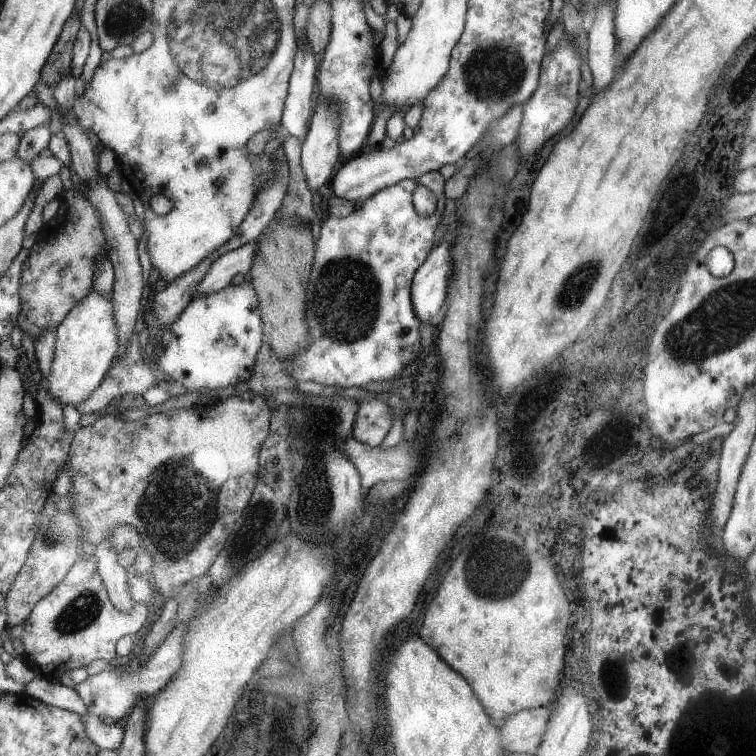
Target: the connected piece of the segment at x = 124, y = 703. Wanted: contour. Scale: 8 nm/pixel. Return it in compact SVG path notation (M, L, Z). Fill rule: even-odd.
M188 621L180 622L172 629L169 636L161 644L150 660L145 663L129 663L124 666L106 668L103 672L96 675L88 675L88 678L74 687L74 692L80 695L84 704L88 706L90 715L101 718L107 722L124 722L134 708L134 704L143 698L152 698L158 694L164 686L168 686L178 668L182 666L182 638L184 630L190 624Z

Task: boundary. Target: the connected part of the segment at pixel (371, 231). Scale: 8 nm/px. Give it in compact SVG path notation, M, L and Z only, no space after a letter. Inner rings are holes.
M430 171L420 178L404 179L380 190L372 198L356 204L354 212L346 217L331 217L321 222L313 272L310 273L306 293L306 326L310 330L310 344L302 352L281 359L296 382L362 388L368 382L396 378L410 362L414 362L414 350L418 358L420 320L414 312L413 277L434 248L434 234L446 206L445 184L439 171ZM416 186L424 186L436 194L436 212L432 217L422 217L416 212L412 202Z

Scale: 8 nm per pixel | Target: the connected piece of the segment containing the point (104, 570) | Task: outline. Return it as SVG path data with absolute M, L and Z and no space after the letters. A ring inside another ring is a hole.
M110 537L97 544L94 557L97 559L97 569L108 587L109 597L113 605L125 614L130 613L136 608L136 602L128 592L127 568L118 564L119 553L112 550Z

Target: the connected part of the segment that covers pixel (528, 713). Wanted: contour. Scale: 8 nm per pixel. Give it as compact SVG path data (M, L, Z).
M548 706L521 710L502 724L502 746L510 753L536 755L553 716L554 710Z

